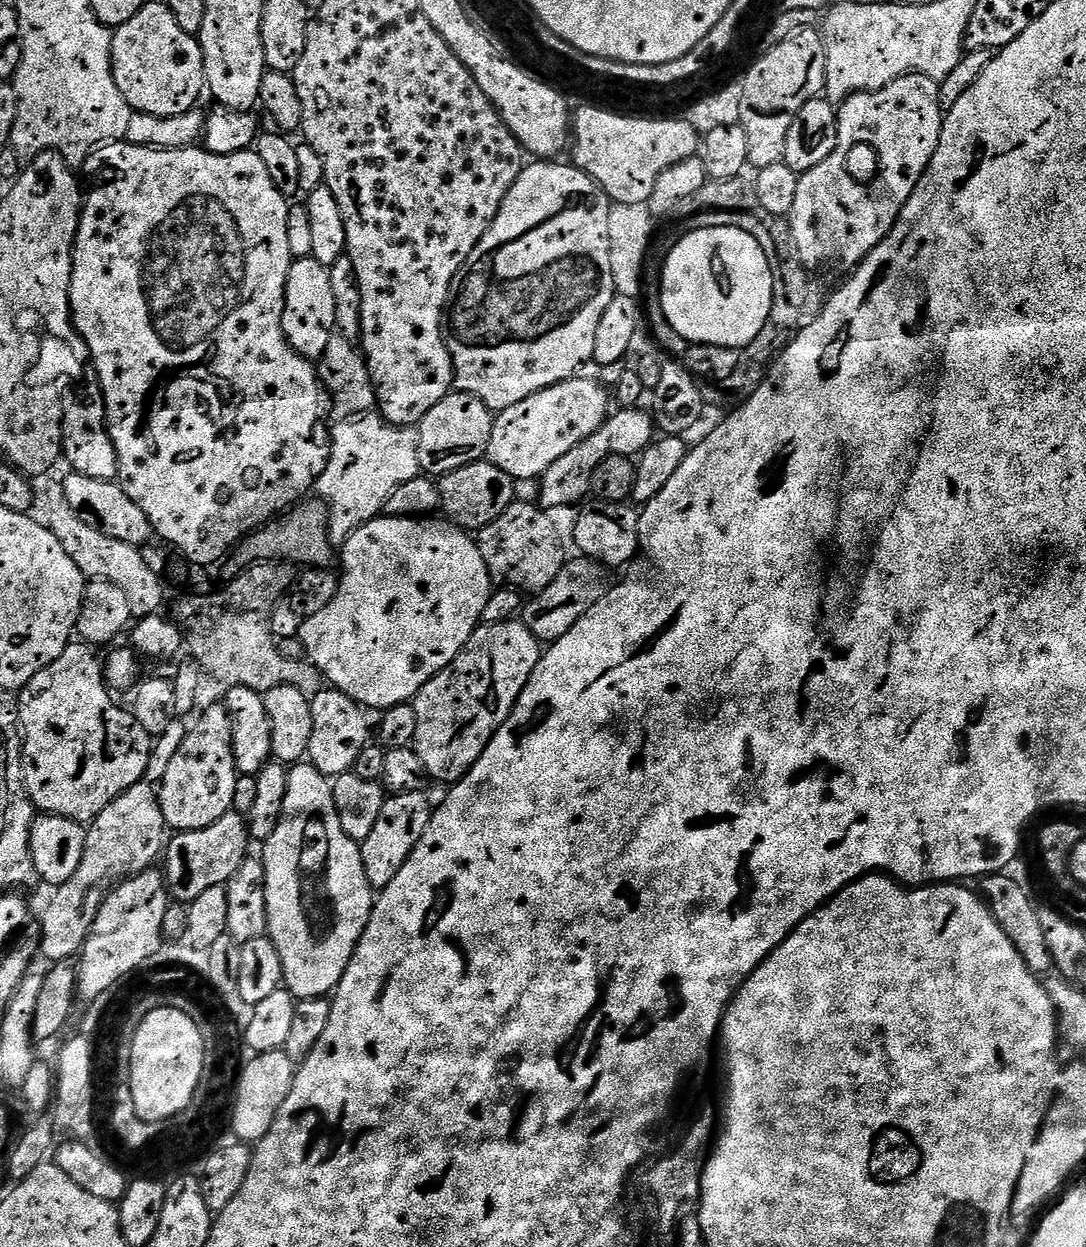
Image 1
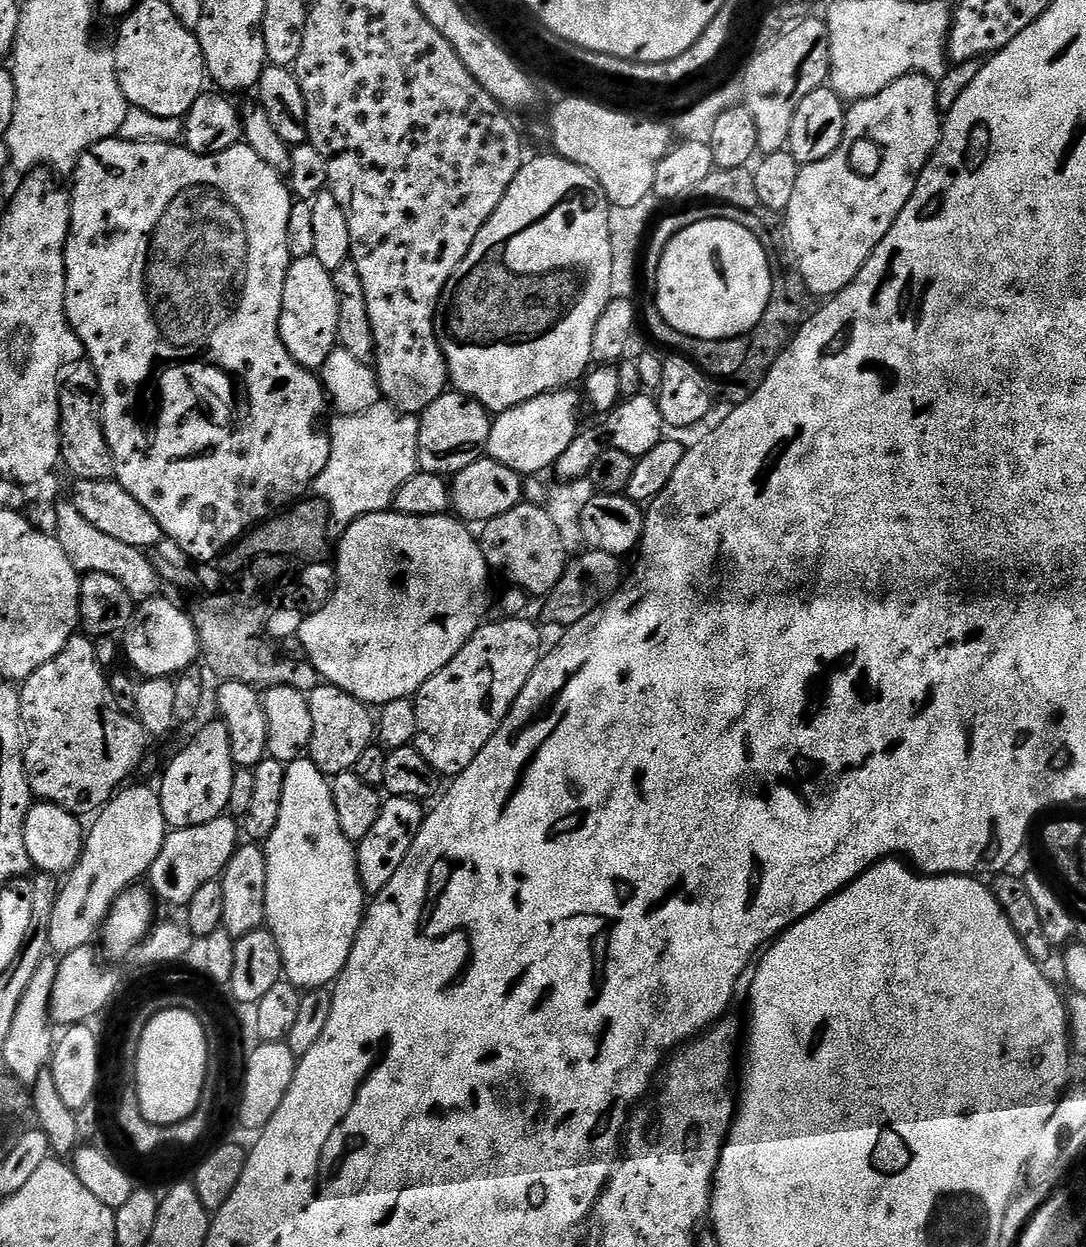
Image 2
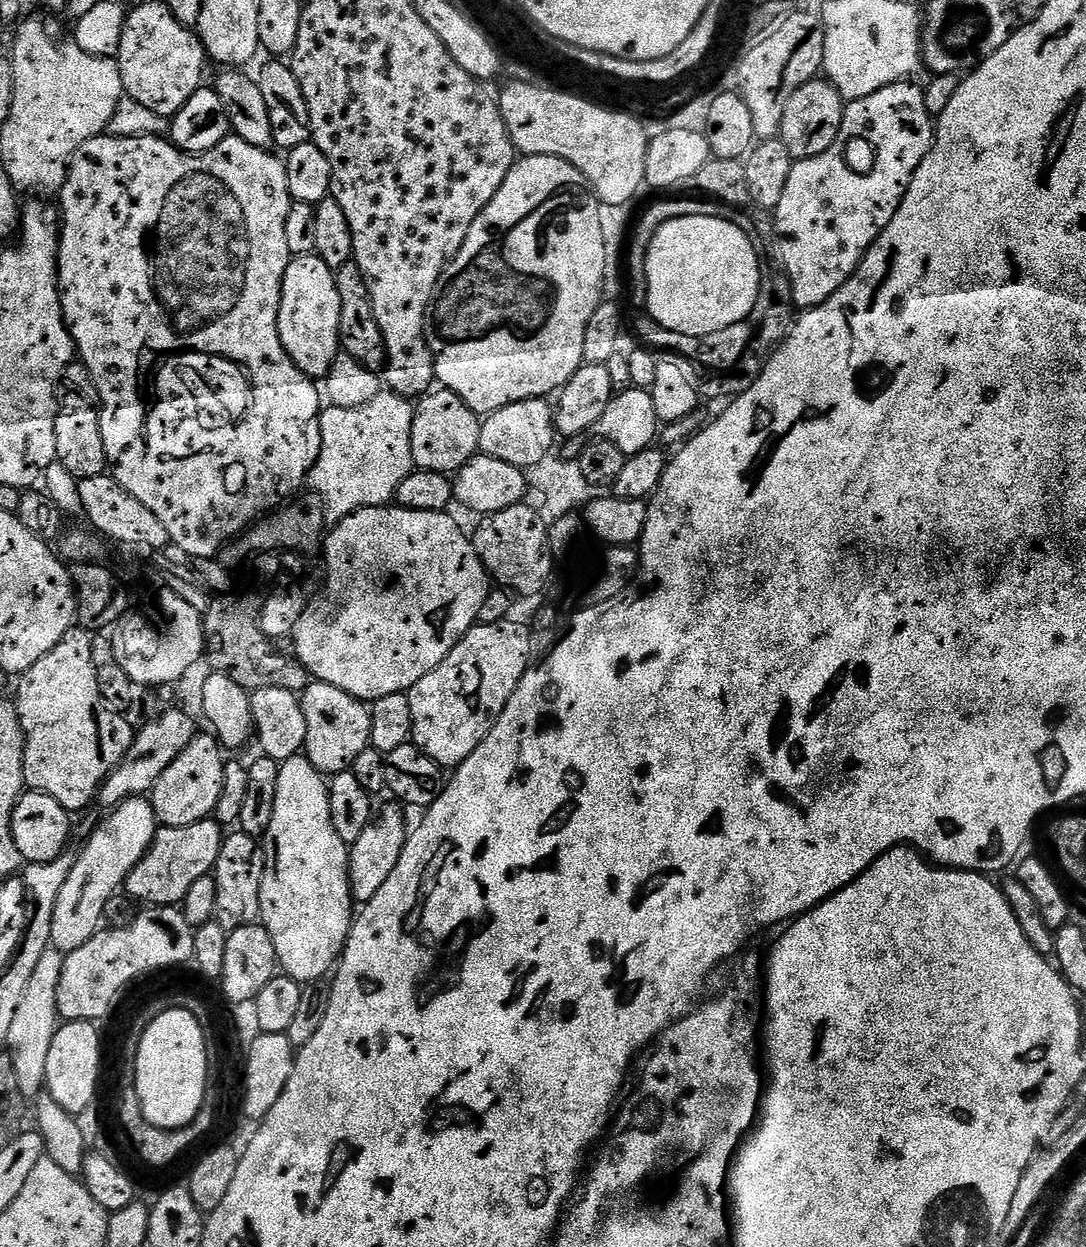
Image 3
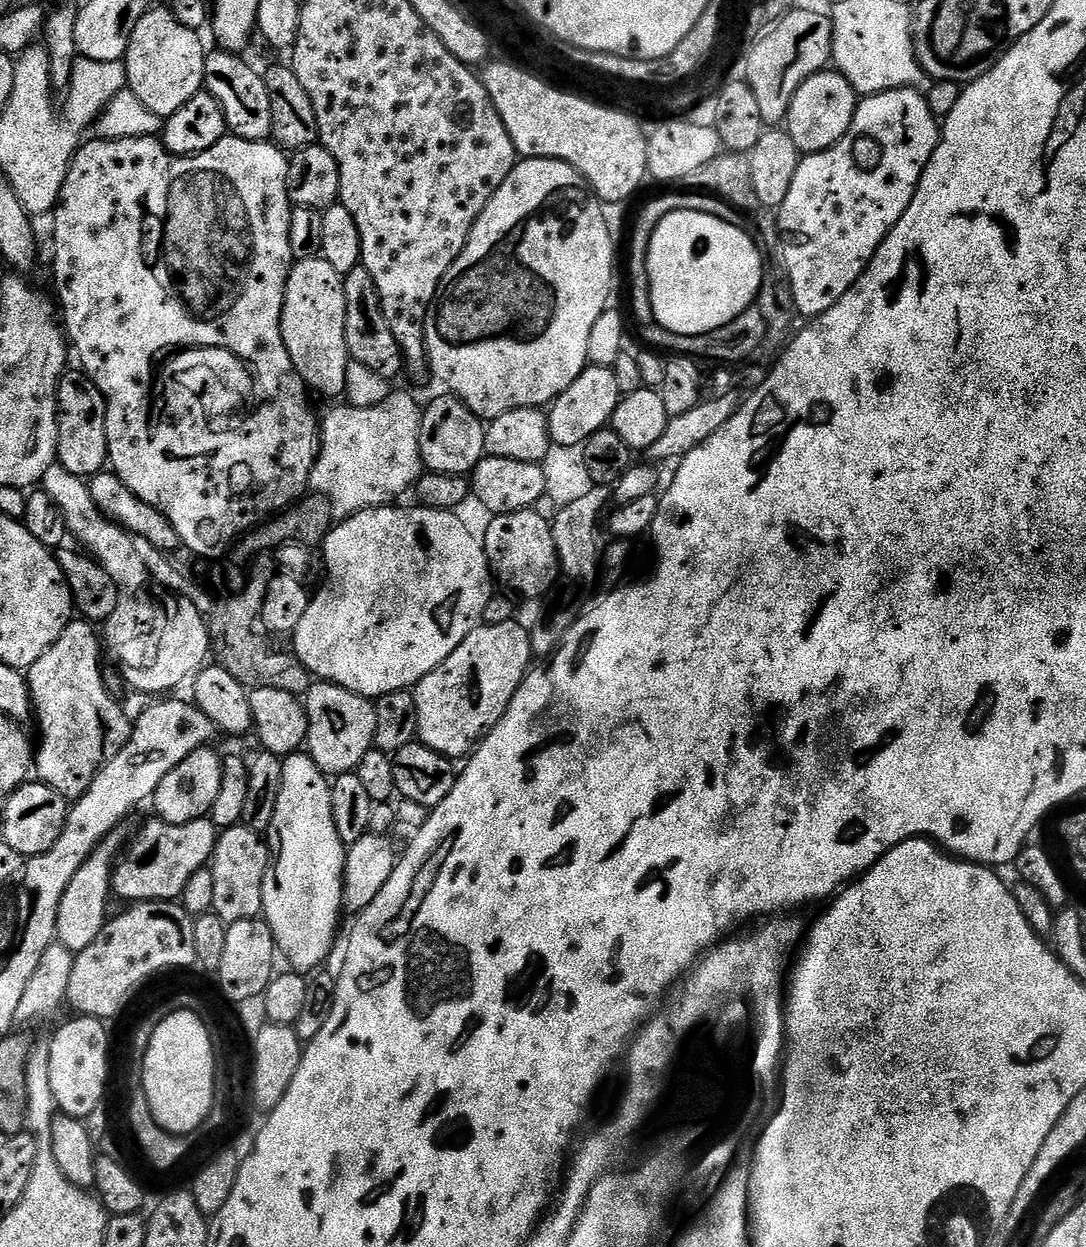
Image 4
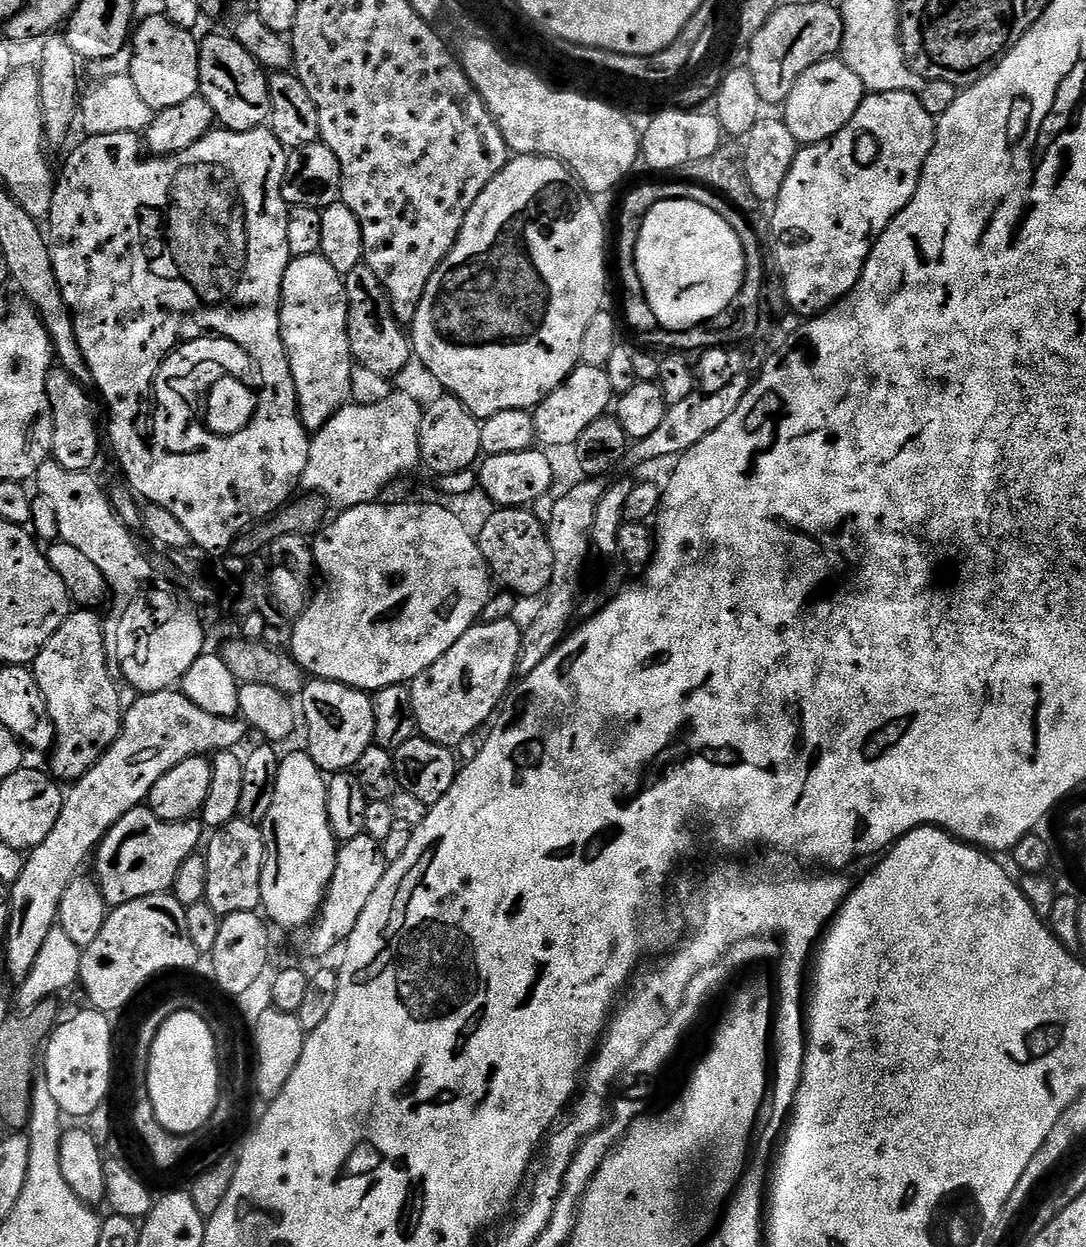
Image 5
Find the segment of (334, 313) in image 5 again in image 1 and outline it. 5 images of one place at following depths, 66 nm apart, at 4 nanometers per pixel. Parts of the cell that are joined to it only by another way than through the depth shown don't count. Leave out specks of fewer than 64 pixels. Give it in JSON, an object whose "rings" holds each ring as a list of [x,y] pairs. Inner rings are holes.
{"rings":[[[296,258],[293,259],[290,274],[286,278],[282,330],[294,351],[313,362],[319,361],[320,355],[326,350],[326,342],[330,342],[336,332],[334,293],[330,287],[328,269],[317,260]]]}

